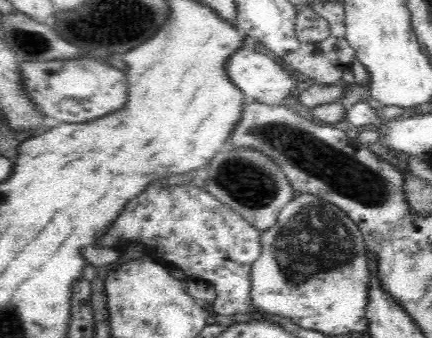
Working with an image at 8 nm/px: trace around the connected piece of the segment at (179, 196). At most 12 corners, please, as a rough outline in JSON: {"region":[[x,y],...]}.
{"region":[[161,180],[96,241],[142,243],[216,290],[255,310],[261,232],[192,181]]}

